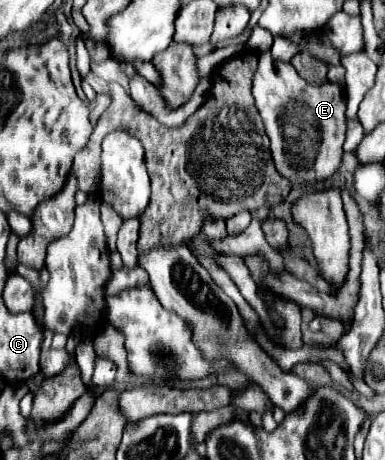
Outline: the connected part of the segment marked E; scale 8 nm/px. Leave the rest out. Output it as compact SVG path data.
M267 50L259 54L259 68L253 76L253 96L271 140L271 154L277 172L283 178L289 178L293 188L331 178L339 168L347 130L345 90L331 82L321 86L307 84L289 62L275 60Z

